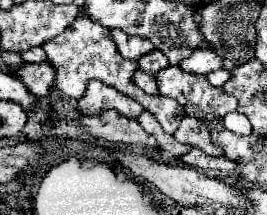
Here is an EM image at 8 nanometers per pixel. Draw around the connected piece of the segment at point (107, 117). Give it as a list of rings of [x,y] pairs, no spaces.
[[[105,111],[95,117],[81,117],[79,121],[85,125],[85,131],[89,135],[101,137],[109,143],[141,143],[145,147],[157,149],[157,141],[153,141],[153,137],[139,127],[139,121],[127,119],[115,111]]]

